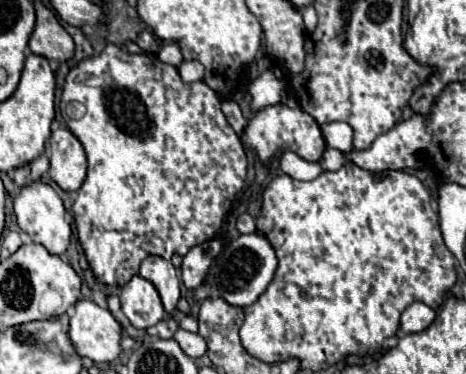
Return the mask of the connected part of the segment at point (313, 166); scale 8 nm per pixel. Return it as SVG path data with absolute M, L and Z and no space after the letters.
M285 153L279 161L281 169L285 175L293 177L293 179L299 179L299 181L311 181L311 179L317 179L323 169L319 163L309 163L301 157L297 157L295 153Z

